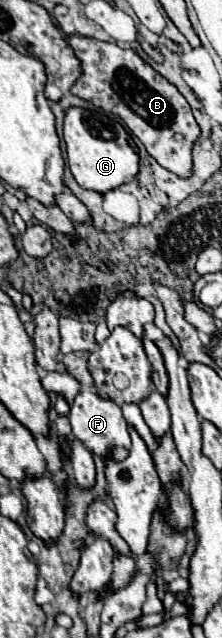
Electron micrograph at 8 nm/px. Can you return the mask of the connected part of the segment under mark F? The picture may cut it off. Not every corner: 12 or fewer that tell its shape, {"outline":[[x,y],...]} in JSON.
{"outline":[[95,391],[71,403],[73,435],[93,453],[125,459],[121,407]]}

